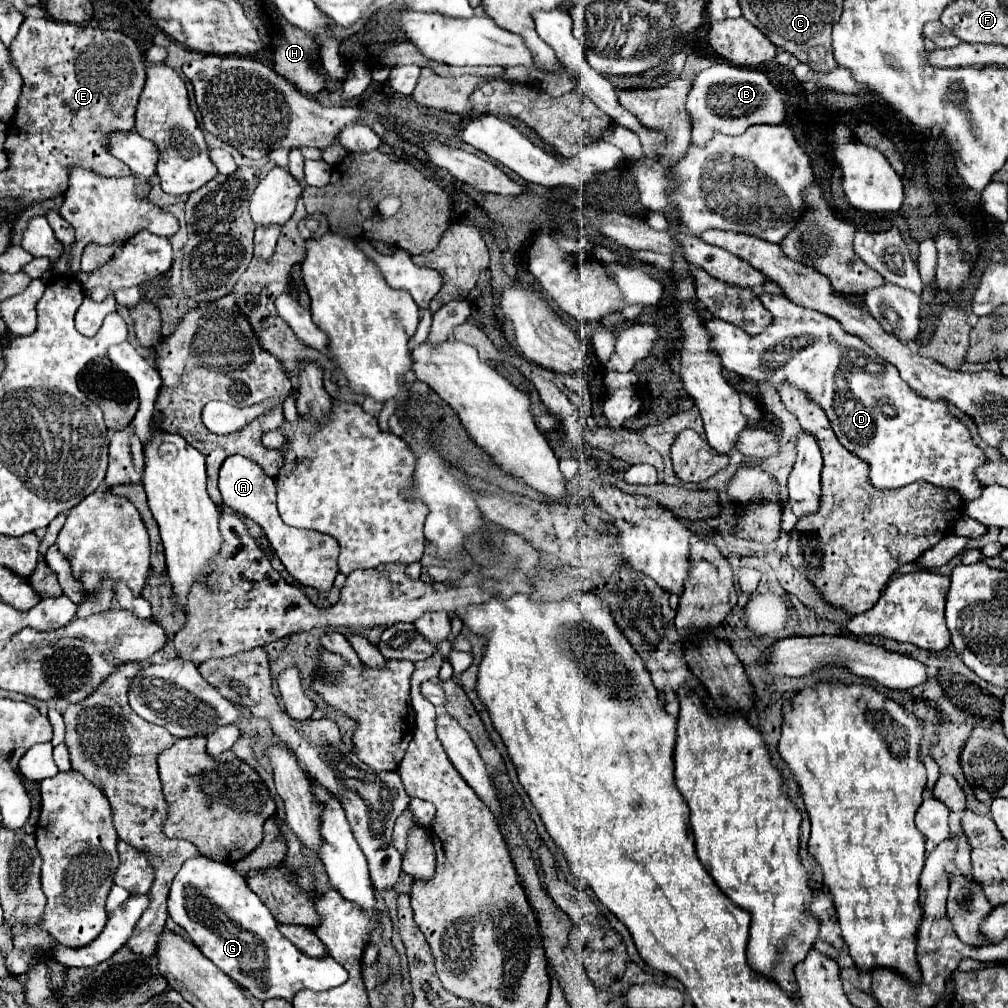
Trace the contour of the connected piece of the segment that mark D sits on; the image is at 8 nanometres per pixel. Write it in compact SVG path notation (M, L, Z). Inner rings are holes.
M782 294L764 296L762 300L764 300L764 306L766 306L766 308L770 310L770 314L772 314L772 322L770 322L768 328L764 328L764 330L762 330L760 334L756 334L756 336L744 334L744 330L742 330L740 326L734 326L734 324L730 324L730 322L726 322L726 320L718 320L718 318L712 320L712 324L710 324L710 326L714 326L714 328L706 326L706 328L710 330L712 336L710 346L712 346L714 352L720 354L722 366L724 366L726 370L732 370L732 372L736 372L736 374L740 374L740 376L744 376L744 378L752 378L752 380L762 382L762 384L770 384L772 388L780 388L780 384L790 382L790 384L794 384L798 390L806 392L806 396L810 396L810 400L814 400L814 402L826 412L828 420L830 420L830 424L832 424L832 430L834 430L834 434L838 436L840 444L842 444L844 448L848 448L852 454L862 456L862 458L870 464L870 480L872 480L872 484L874 484L876 488L880 488L880 490L882 490L882 488L886 488L886 490L890 490L890 488L902 488L902 486L912 484L912 482L916 482L916 480L926 480L926 482L930 482L930 484L934 484L934 486L940 486L940 488L954 488L954 490L962 492L962 498L964 498L964 500L974 500L974 498L978 498L978 496L982 494L982 486L980 486L980 482L976 480L974 470L976 470L980 464L986 464L988 460L984 458L984 452L972 442L972 436L970 436L970 432L966 430L966 426L964 426L958 418L954 418L954 416L948 412L948 404L944 404L944 402L932 402L932 400L926 400L926 398L918 396L918 394L900 378L898 370L896 370L890 362L882 360L882 358L880 358L874 350L870 350L870 346L864 344L858 336L844 332L842 326L838 324L838 320L832 320L830 316L826 316L826 314L822 314L822 312L802 308L800 304L790 302L790 300L788 300L786 296L782 296ZM770 354L790 354L790 356L788 356L786 360L778 360L776 366L772 368L772 366L770 366Z

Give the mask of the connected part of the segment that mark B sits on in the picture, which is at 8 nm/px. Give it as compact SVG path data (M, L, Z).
M716 62L692 80L686 100L686 112L692 120L692 142L704 146L716 132L738 136L752 124L778 124L786 116L786 100L790 100L790 96L782 96L764 72Z

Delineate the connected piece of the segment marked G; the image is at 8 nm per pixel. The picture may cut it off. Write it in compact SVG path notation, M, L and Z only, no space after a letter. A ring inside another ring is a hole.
M202 856L188 860L172 882L170 896L168 896L168 914L172 922L190 936L192 944L198 950L202 950L206 958L210 958L240 988L244 988L252 998L260 1002L270 998L282 998L292 1002L292 996L302 988L330 990L348 980L348 972L334 958L320 958L320 960L308 958L290 940L286 940L280 934L274 916L268 912L262 900L248 888L244 876L224 862L214 862Z

